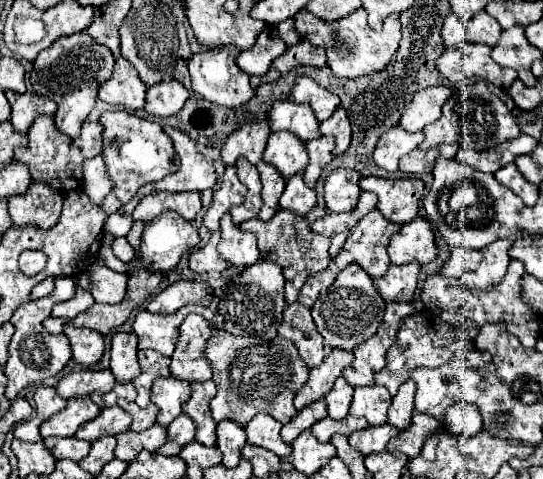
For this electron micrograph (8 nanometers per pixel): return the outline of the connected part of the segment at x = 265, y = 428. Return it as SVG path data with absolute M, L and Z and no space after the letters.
M262 413L256 415L244 429L248 433L250 445L264 447L264 449L276 453L280 459L286 459L292 453L292 447L288 443L284 443L280 437L282 423L278 423L270 415L262 415Z

